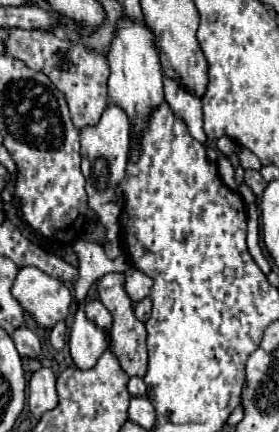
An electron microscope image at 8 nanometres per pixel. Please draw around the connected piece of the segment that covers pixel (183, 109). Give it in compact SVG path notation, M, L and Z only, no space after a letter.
M165 77L165 101L173 109L175 115L185 119L187 129L193 139L207 145L207 135L203 131L203 111L201 111L201 97L193 95L193 91L185 89L177 79Z

